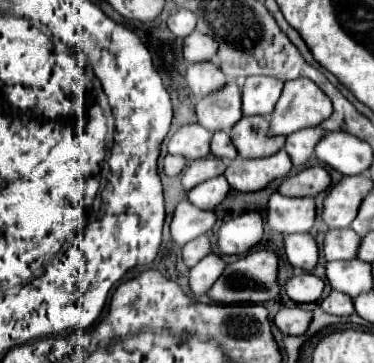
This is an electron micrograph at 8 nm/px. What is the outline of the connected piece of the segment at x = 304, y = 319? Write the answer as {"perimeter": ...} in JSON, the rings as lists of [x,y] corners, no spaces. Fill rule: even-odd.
{"perimeter":[[[283,307],[273,317],[273,323],[283,335],[303,335],[311,321],[311,311],[299,307]]]}

